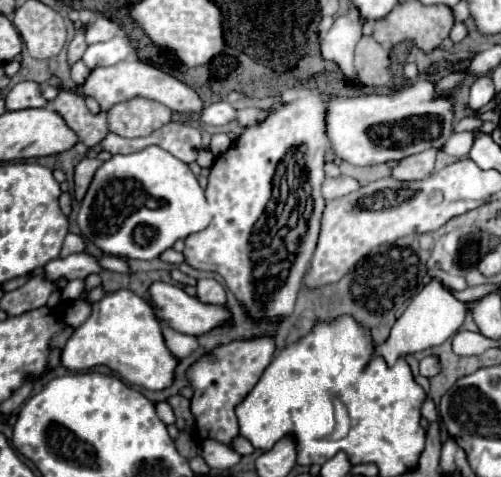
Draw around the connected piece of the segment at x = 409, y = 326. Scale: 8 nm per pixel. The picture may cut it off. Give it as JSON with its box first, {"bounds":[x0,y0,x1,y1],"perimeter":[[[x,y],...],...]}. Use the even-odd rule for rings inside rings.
{"bounds":[375,278,479,366],"perimeter":[[[431,278],[431,282],[425,284],[423,290],[409,302],[403,316],[393,324],[389,338],[383,344],[375,346],[375,356],[383,356],[387,366],[393,366],[403,356],[443,344],[447,338],[451,338],[459,330],[459,326],[465,320],[465,314],[473,310],[477,302],[479,300],[473,300],[473,302],[457,300],[453,292],[439,278]]]}

